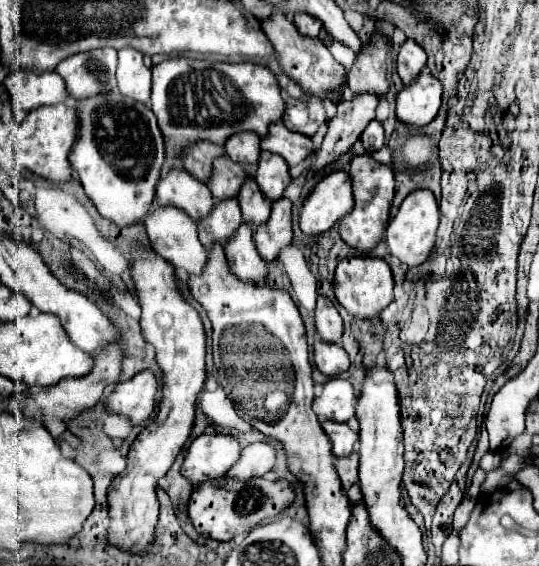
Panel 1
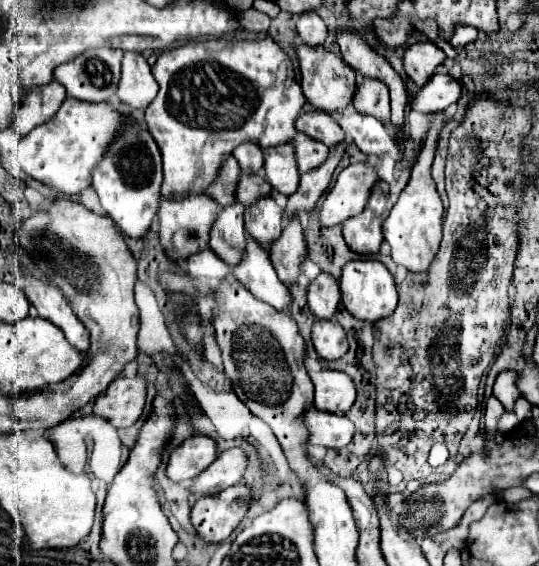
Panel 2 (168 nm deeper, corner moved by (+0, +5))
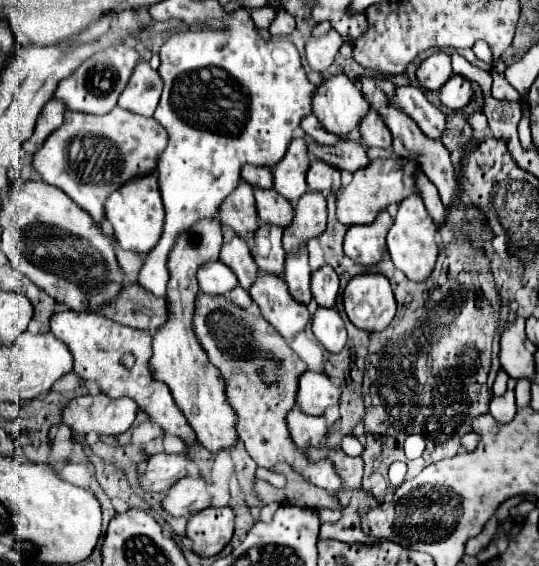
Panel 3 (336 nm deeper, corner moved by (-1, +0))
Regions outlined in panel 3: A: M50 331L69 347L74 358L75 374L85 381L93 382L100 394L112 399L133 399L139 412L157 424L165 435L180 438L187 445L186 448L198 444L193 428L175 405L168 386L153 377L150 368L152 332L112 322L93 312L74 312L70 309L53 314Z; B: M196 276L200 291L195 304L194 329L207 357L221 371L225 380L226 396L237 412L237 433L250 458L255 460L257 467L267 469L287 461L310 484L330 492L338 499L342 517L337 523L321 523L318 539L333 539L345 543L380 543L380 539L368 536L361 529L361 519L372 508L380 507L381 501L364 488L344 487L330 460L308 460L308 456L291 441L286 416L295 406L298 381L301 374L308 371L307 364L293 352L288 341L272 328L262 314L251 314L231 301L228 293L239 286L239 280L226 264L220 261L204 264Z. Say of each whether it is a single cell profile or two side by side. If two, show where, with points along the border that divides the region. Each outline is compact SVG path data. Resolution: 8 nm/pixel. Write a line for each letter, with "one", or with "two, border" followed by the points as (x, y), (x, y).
A: one
B: two, border (200, 291), (209, 294), (227, 295)

